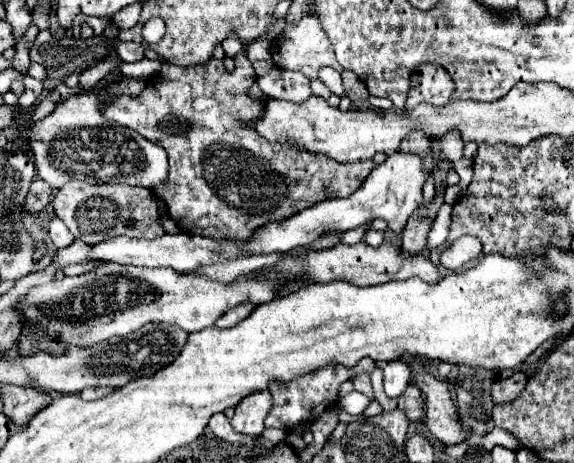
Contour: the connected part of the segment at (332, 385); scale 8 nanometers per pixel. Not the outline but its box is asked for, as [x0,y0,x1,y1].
[266,357,374,431]

